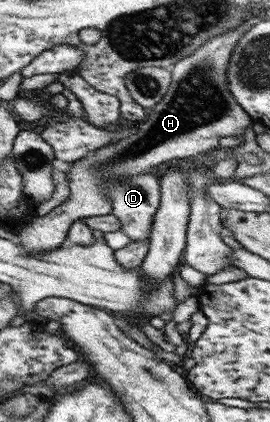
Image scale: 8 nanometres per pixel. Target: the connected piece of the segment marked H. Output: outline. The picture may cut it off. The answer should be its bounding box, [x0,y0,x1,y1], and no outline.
[16,27,251,251]

